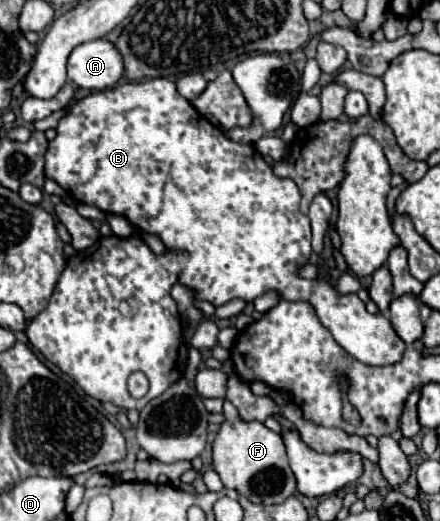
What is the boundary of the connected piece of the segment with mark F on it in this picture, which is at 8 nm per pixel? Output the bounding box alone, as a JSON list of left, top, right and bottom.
[212,399,296,505]

